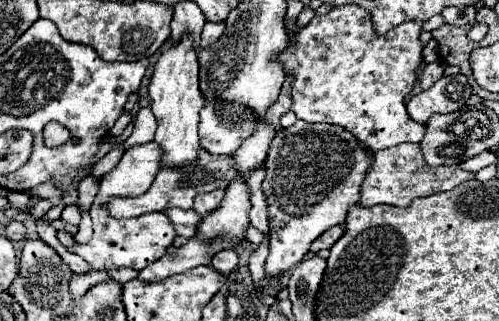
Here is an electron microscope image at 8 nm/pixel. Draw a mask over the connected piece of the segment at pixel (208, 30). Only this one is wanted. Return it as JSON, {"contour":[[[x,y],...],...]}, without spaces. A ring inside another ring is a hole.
{"contour":[[[206,23],[202,29],[202,41],[200,47],[210,47],[210,43],[214,43],[214,39],[220,39],[224,31],[224,23]]]}

